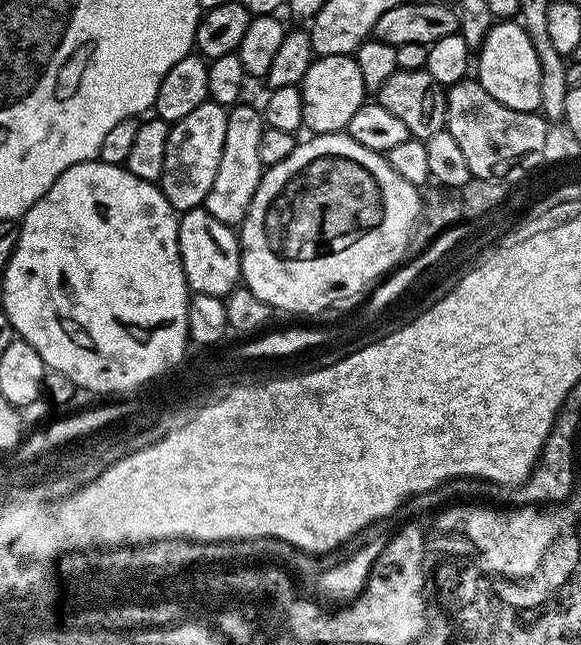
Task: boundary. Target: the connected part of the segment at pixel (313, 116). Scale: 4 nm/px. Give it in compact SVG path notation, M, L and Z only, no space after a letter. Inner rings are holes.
M322 56L313 59L306 78L298 86L302 94L302 118L309 133L344 132L350 118L366 103L362 70L355 59L346 56Z

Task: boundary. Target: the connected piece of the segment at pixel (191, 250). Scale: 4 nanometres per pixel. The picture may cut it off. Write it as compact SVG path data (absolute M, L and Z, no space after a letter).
M204 207L191 208L179 217L180 257L184 277L193 293L214 294L227 298L241 283L240 238L233 225L218 222Z

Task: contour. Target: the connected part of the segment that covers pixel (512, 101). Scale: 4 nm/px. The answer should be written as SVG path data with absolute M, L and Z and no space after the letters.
M496 22L484 36L484 43L478 49L480 61L475 61L474 72L478 77L478 82L487 90L492 97L502 106L510 106L514 110L523 112L535 112L540 108L539 100L539 62L538 54L535 53L531 38L520 22Z

